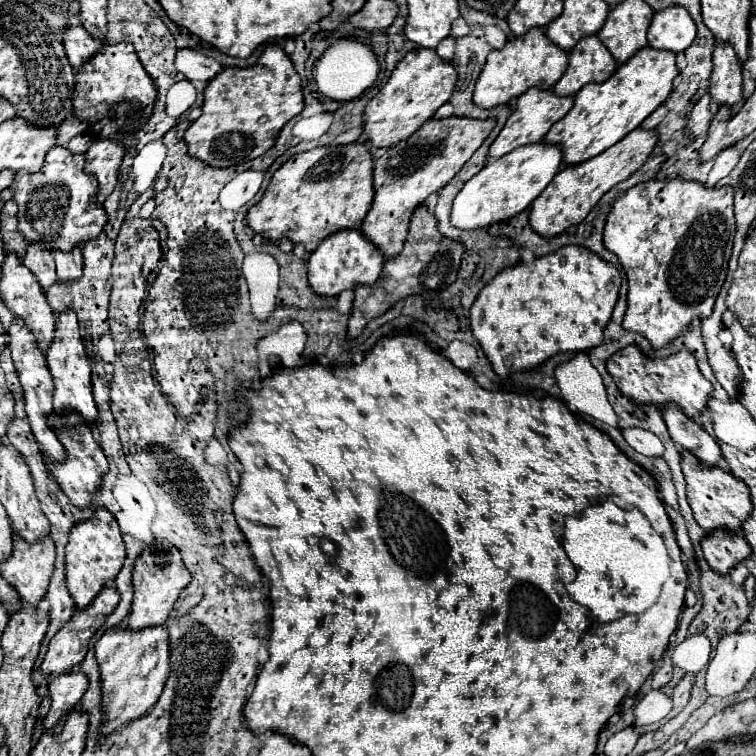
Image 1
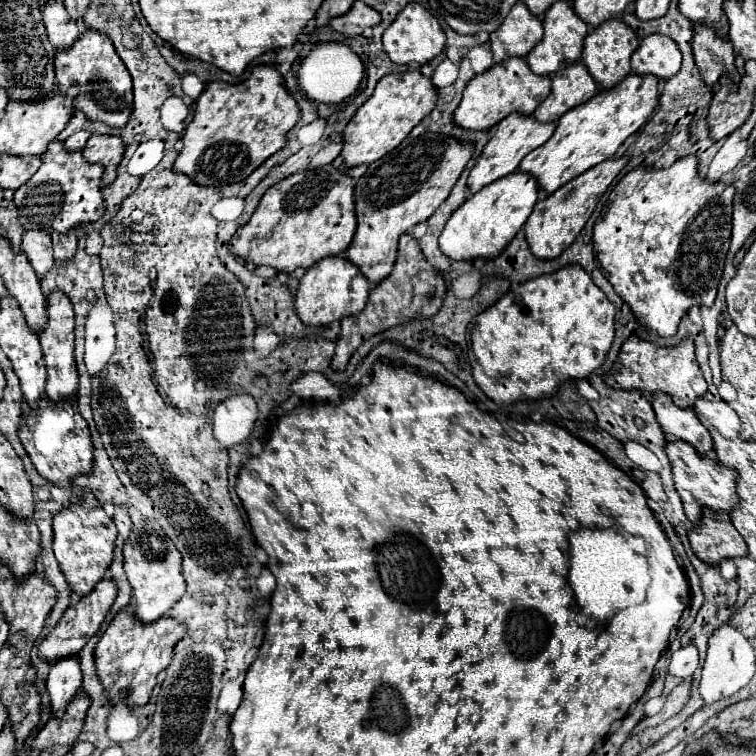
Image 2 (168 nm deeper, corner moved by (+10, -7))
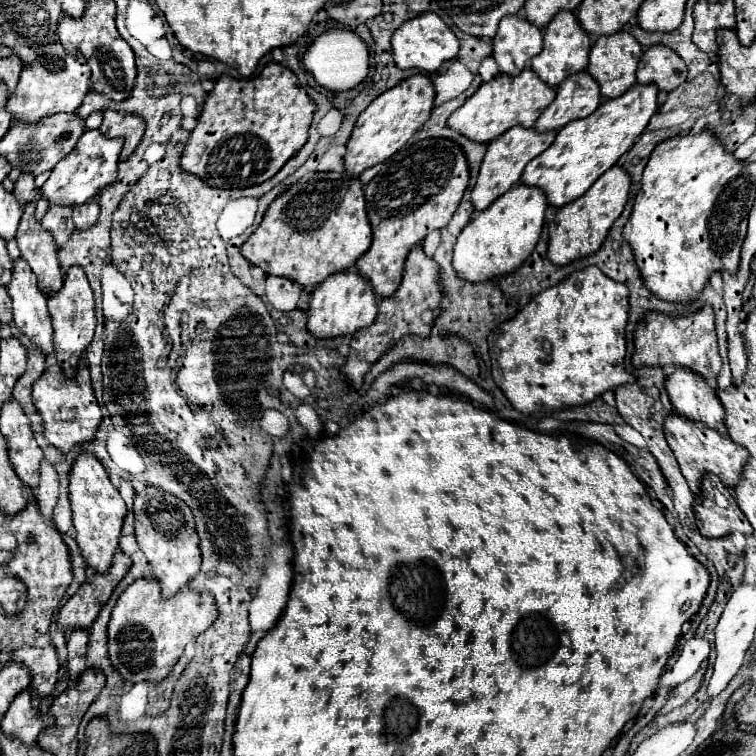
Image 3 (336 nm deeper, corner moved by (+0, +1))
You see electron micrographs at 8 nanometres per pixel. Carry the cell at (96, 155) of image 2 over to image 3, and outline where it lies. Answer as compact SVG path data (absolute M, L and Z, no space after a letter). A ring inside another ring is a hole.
M113 109L103 111L103 125L99 127L99 131L107 137L123 137L125 145L121 151L121 161L125 161L135 147L139 145L143 133L145 133L145 121L139 115L127 115L127 113L119 113Z

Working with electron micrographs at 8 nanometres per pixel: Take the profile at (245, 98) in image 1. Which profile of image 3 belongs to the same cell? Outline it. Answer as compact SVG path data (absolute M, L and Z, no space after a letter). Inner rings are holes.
M269 63L255 79L239 81L231 75L221 75L215 81L215 89L207 95L197 127L191 131L181 157L181 167L187 173L201 177L207 185L219 189L245 189L261 185L277 175L281 167L307 143L315 111L315 101L305 93L305 89L299 87L295 73L279 63Z

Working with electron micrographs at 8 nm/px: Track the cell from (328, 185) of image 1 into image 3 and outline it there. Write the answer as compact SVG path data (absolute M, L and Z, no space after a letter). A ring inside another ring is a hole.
M319 173L309 181L299 181L291 185L283 195L279 195L269 205L261 225L241 247L241 255L249 263L261 267L267 275L287 277L303 285L303 289L311 291L319 283L323 283L329 275L351 269L357 263L357 259L371 247L371 239L373 239L373 233L367 219L363 183L343 173Z

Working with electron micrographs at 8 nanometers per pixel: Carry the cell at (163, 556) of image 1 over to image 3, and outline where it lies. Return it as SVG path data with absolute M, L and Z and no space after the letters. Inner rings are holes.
M147 485L145 491L135 495L135 535L141 551L153 567L153 575L161 583L163 597L175 595L179 589L187 587L189 581L197 575L201 565L199 537L195 531L195 517L185 501L175 495L161 491L153 485Z

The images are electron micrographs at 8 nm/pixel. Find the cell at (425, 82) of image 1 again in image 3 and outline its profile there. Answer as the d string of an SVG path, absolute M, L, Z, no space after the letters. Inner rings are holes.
M413 75L393 89L381 93L357 119L355 129L351 133L351 139L347 141L347 155L345 155L345 171L351 177L359 177L365 169L375 167L395 155L399 149L405 147L405 143L415 135L417 129L423 127L423 123L429 119L433 109L435 89L429 77L425 75Z

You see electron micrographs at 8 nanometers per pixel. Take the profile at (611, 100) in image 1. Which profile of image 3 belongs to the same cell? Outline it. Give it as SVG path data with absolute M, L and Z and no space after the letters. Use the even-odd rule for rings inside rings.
M633 85L617 99L603 101L591 117L573 121L557 131L553 145L535 157L523 171L521 183L537 187L545 193L549 205L555 209L579 199L589 187L609 171L623 153L627 153L633 141L645 131L649 119L657 113L657 89L655 85Z

